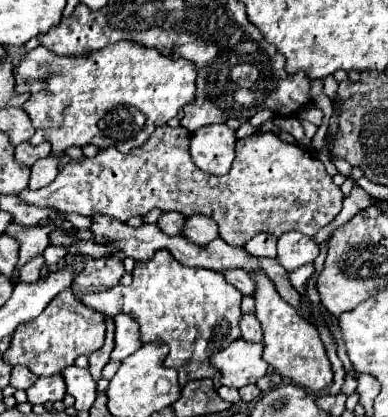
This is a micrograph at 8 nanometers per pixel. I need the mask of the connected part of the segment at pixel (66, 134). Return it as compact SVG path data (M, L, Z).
M120 41L108 45L88 57L60 57L46 47L32 49L26 59L36 61L36 75L22 75L16 71L16 91L28 91L30 99L24 103L24 109L36 129L30 145L48 141L52 145L52 155L60 157L68 147L96 145L98 149L116 147L122 153L128 153L134 147L140 147L154 133L154 125L162 127L168 119L176 117L178 109L194 101L196 93L196 65L190 65L186 59L172 61L170 55L162 55L156 49L146 49L132 45L130 41Z

